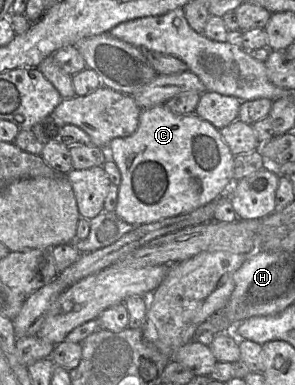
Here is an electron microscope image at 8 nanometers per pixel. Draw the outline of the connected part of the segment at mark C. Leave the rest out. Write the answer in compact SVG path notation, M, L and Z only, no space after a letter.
M165 104L157 105L148 109L143 109L139 118L139 125L136 131L130 136L117 137L112 139L108 147L104 148L104 150L107 151L108 158L115 162L121 175L121 182L119 184L117 196L117 204L114 209L114 213L123 221L134 226L145 223L152 223L165 218L174 217L194 211L201 206L216 201L219 197L225 196L225 194L230 190L233 183L234 155L232 155L229 147L224 142L220 131L208 121L201 119L195 113L175 114Z

